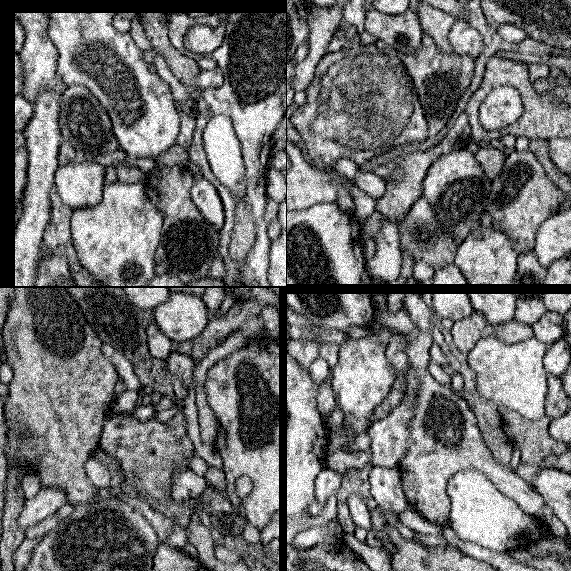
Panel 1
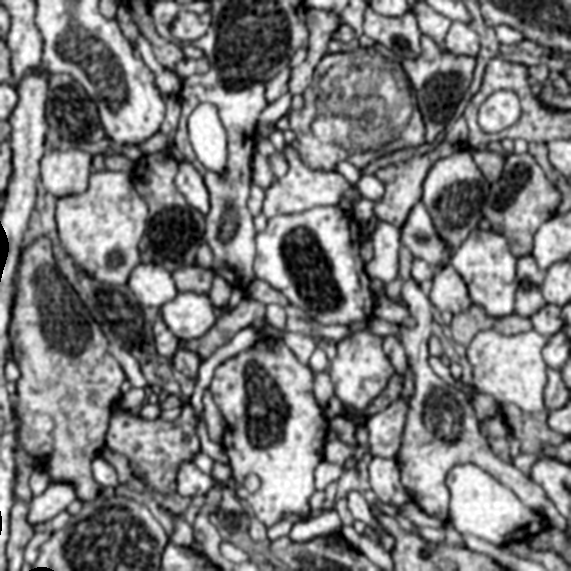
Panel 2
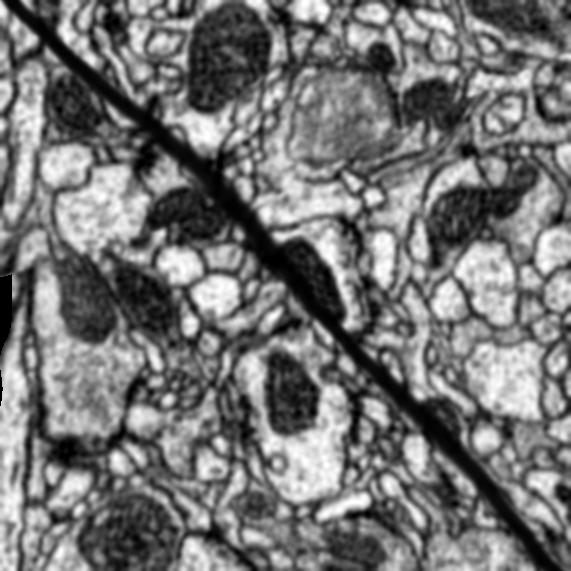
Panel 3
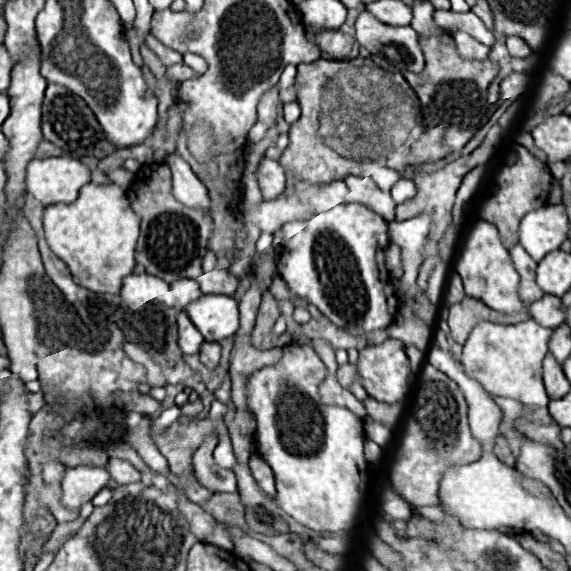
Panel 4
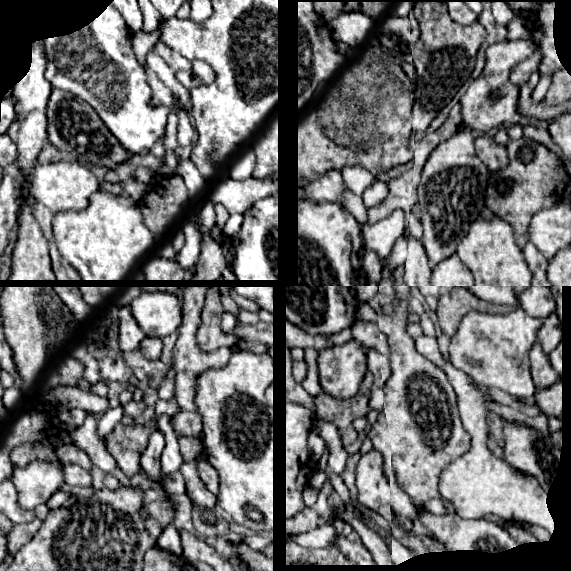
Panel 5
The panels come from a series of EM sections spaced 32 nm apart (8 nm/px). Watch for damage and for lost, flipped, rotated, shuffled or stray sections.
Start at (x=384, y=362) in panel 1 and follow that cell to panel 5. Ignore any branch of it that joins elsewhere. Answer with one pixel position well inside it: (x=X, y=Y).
(x=342, y=369)

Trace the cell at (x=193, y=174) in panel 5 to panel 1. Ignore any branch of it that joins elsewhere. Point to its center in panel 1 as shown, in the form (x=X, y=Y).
(x=204, y=194)

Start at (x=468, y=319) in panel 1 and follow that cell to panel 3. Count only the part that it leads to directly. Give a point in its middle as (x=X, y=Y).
(x=464, y=335)

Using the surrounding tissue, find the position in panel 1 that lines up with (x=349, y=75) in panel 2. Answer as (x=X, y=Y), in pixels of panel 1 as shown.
(x=350, y=73)

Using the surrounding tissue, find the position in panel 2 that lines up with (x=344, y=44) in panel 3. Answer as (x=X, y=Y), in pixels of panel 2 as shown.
(x=362, y=33)

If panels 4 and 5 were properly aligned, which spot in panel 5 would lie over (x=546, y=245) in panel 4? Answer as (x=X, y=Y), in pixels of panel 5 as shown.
(x=557, y=241)

